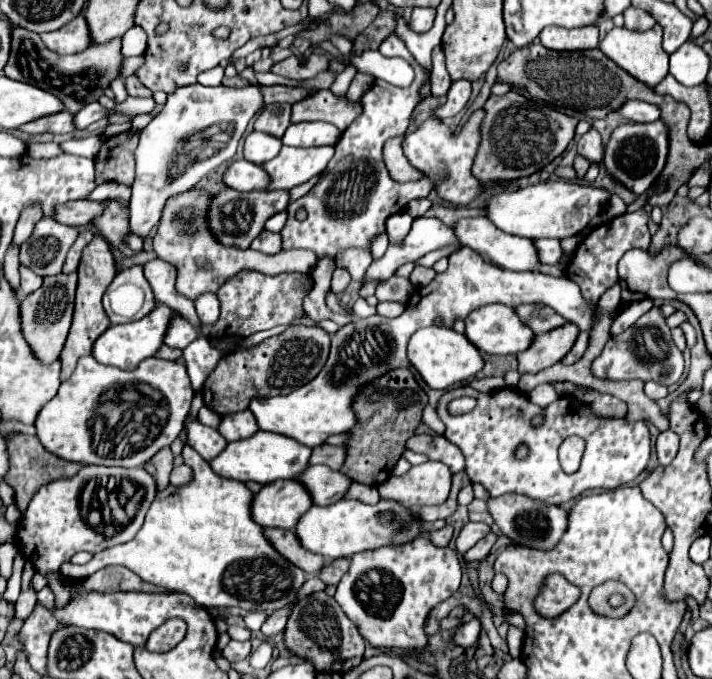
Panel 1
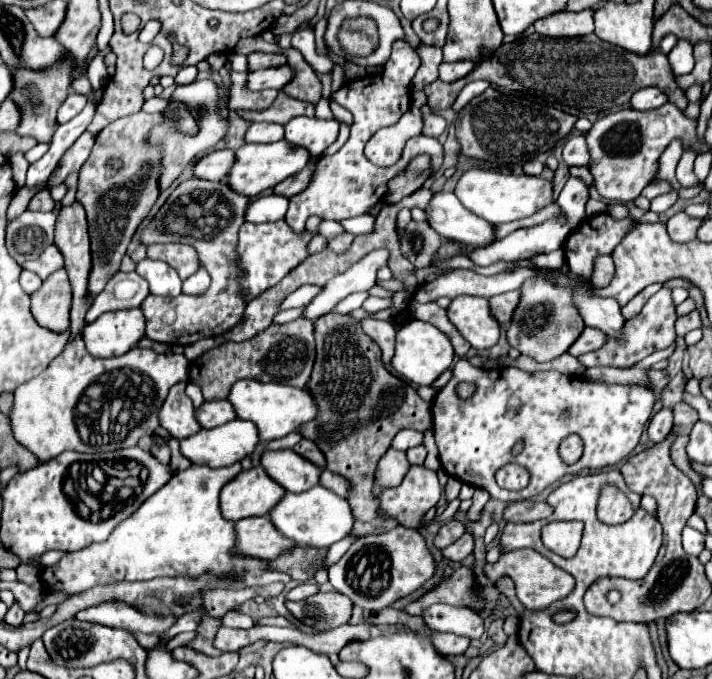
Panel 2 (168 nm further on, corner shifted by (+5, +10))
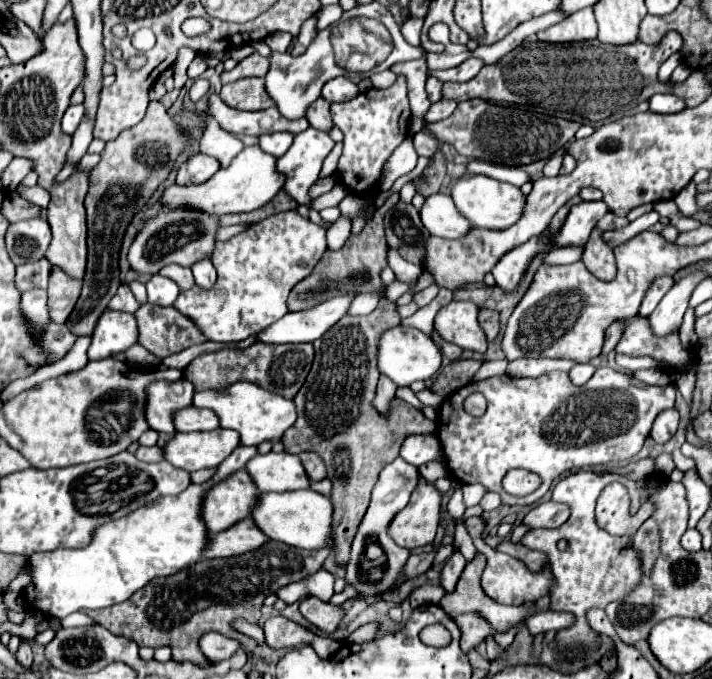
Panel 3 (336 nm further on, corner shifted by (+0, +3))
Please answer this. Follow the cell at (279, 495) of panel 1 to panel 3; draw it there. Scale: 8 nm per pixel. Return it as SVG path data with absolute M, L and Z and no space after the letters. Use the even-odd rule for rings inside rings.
M237 470L209 488L201 504L201 520L213 534L231 528L237 520L249 516L257 494L251 476L245 470Z

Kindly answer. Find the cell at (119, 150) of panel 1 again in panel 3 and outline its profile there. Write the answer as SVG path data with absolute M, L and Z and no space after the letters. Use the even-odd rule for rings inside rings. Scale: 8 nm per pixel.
M149 102L145 118L129 128L123 130L115 140L107 142L105 150L101 152L101 162L91 170L91 184L85 198L87 208L87 272L83 278L83 292L69 316L67 328L75 336L91 336L99 316L109 306L109 300L115 296L119 288L119 248L135 212L139 212L157 186L167 178L169 170L173 168L173 160L185 150L187 138L179 134L177 124L169 118L161 102Z

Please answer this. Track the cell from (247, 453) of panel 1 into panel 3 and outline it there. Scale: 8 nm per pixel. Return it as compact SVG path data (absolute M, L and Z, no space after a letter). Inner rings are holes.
M215 428L209 432L179 432L163 448L163 458L177 468L195 472L219 466L239 446L235 430Z

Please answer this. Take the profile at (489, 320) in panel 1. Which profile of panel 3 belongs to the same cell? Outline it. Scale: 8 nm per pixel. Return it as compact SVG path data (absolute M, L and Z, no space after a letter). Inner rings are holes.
M457 302L443 306L435 316L435 330L445 342L453 342L463 350L485 354L487 340L477 322L479 306L473 302Z

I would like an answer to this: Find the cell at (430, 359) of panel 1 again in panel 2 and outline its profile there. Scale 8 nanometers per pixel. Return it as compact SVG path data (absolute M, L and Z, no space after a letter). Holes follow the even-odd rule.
M408 321L398 327L396 333L396 353L392 357L394 371L408 383L414 385L432 385L454 361L454 347L446 333L426 321Z

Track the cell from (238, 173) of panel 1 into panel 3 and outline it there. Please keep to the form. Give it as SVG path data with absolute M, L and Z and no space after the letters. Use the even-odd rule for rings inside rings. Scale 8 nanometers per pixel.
M195 154L195 156L191 156L189 160L185 160L185 162L179 166L175 182L181 184L181 186L203 184L203 182L207 182L217 170L219 170L217 160L213 160L211 156Z

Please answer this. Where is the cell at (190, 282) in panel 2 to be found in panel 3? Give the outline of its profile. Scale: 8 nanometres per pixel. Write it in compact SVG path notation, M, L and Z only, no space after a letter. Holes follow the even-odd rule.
M209 258L193 264L191 270L193 270L193 276L195 276L195 284L201 286L201 288L211 288L215 284L215 280L217 280L217 272L215 272Z

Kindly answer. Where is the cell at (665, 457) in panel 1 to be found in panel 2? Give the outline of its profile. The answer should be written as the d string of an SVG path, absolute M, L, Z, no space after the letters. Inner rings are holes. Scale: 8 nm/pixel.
M660 409L650 425L648 425L648 437L652 439L652 443L660 443L672 429L672 411L670 409Z

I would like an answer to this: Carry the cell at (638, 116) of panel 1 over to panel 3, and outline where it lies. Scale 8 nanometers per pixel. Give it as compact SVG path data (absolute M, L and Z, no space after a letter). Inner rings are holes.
M655 94L649 100L649 110L657 112L657 114L675 114L685 108L687 108L685 102L679 100L679 96L675 96L675 94Z

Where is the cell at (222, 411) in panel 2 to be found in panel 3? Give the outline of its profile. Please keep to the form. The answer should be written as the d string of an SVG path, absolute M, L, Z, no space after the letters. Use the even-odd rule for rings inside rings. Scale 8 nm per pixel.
M189 406L173 414L173 426L177 428L177 432L195 432L195 430L215 430L219 422L211 410L203 408L199 410L197 406Z

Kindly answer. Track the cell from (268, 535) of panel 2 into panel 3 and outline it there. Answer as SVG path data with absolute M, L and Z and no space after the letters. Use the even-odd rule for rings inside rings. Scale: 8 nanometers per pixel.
M243 518L225 532L209 534L209 546L205 546L203 556L205 558L229 558L239 556L251 550L257 550L261 544L265 544L269 538L259 532L259 528L253 524L253 520Z

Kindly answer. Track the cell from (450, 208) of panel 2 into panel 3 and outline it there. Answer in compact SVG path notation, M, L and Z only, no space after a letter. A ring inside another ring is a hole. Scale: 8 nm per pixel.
M431 194L425 198L421 210L419 210L423 226L429 230L429 234L439 238L461 238L469 232L471 224L461 216L447 194Z

